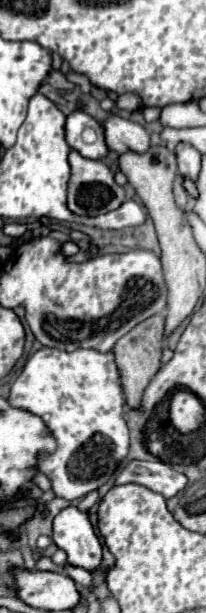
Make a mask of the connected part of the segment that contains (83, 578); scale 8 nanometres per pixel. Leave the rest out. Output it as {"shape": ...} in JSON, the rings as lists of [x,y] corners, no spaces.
{"shape":[[[64,565],[64,571],[74,579],[74,581],[78,581],[78,583],[82,583],[84,587],[92,587],[92,577],[90,577],[90,573],[86,571],[86,569],[80,569],[80,567],[74,567],[74,565]]]}

